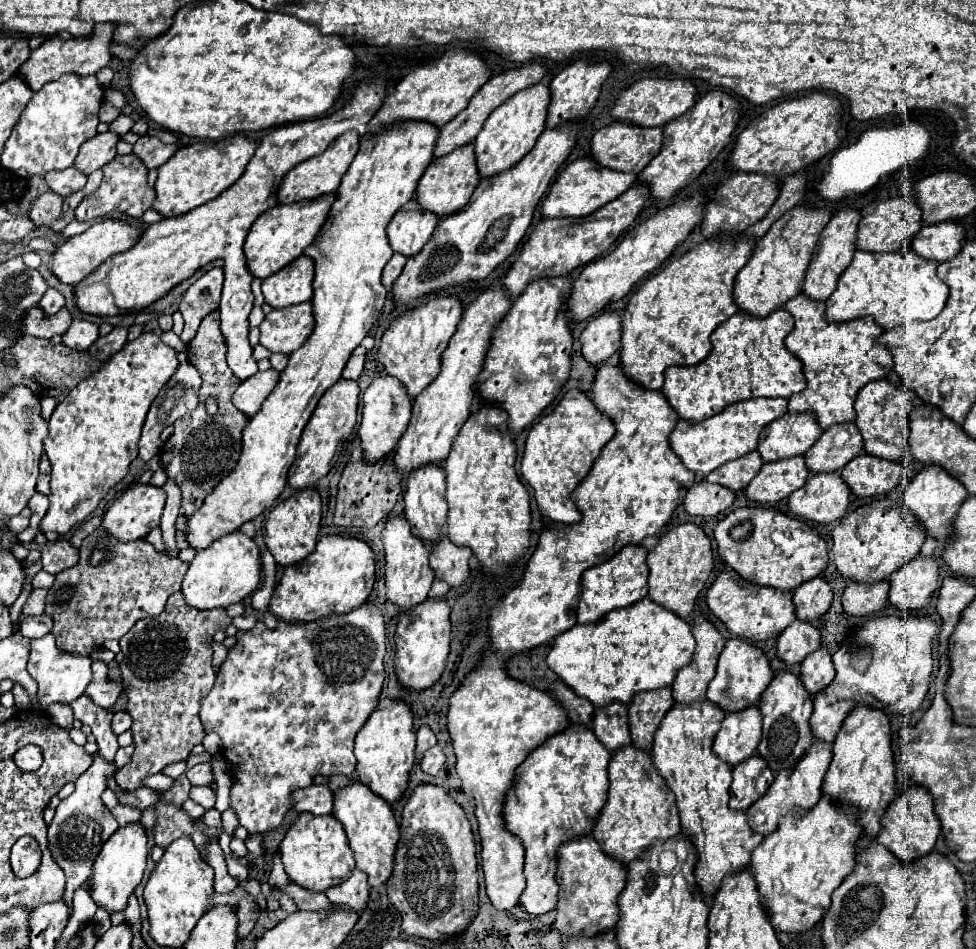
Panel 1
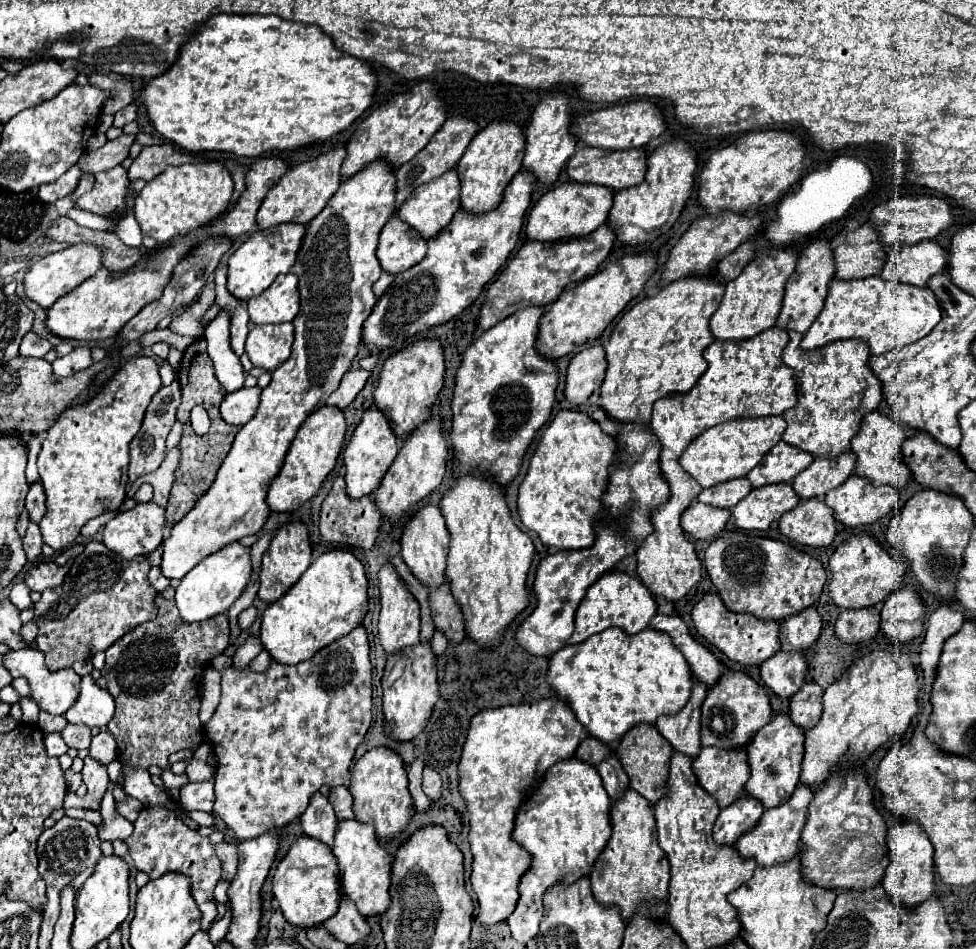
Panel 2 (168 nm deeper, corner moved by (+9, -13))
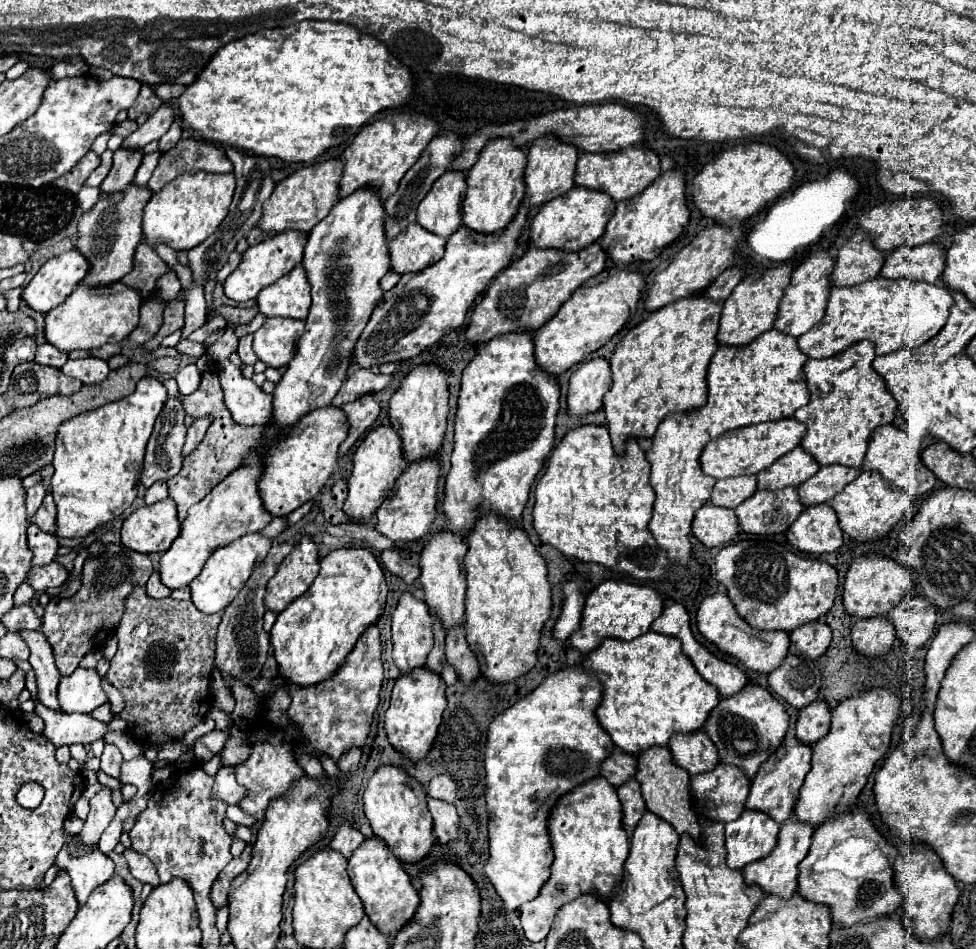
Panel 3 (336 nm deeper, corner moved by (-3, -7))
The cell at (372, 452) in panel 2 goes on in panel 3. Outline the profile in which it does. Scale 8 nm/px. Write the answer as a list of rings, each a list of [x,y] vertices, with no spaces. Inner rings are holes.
[[[378,426],[368,432],[362,444],[356,448],[352,458],[352,476],[348,478],[348,498],[344,502],[344,512],[354,522],[370,522],[374,512],[380,508],[388,492],[392,490],[396,478],[408,466],[402,452],[402,438],[392,426]]]

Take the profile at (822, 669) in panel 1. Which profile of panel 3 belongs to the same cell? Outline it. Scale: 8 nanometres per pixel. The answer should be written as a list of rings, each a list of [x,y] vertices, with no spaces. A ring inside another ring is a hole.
[[[814,700],[806,708],[798,712],[796,722],[796,736],[802,742],[814,744],[820,740],[820,736],[826,736],[830,728],[830,708],[824,704],[824,700]]]

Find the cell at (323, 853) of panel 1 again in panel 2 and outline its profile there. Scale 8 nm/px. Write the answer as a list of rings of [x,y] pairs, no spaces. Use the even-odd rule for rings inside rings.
[[[302,836],[292,844],[286,858],[278,864],[272,882],[274,882],[274,898],[280,904],[284,920],[304,930],[320,926],[322,922],[332,918],[342,900],[336,856],[320,840],[308,836]]]

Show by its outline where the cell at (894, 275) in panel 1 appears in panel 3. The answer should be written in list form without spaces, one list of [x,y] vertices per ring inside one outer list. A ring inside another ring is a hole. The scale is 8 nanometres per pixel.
[[[878,276],[856,286],[834,286],[826,316],[808,334],[798,338],[798,346],[810,358],[834,356],[860,340],[872,340],[876,344],[876,354],[890,354],[898,348],[918,348],[944,328],[952,304],[954,298],[946,288],[906,278],[890,280]]]

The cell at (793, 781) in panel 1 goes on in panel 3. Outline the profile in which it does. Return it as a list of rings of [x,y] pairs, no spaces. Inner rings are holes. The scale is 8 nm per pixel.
[[[792,810],[792,814],[788,816],[788,820],[780,826],[780,834],[778,834],[778,842],[774,846],[774,850],[760,858],[760,860],[754,860],[750,862],[748,866],[744,866],[744,880],[746,884],[758,884],[764,892],[772,892],[772,894],[778,894],[782,898],[788,898],[794,894],[796,890],[796,876],[798,876],[798,864],[806,858],[808,854],[808,848],[810,848],[810,836],[812,836],[814,828],[812,824],[808,822],[800,822],[796,818],[796,812]]]

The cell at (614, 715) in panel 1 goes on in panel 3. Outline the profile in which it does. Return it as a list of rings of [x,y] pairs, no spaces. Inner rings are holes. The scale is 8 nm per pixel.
[[[630,778],[628,782],[618,786],[618,798],[622,802],[622,812],[624,812],[624,828],[628,832],[632,832],[632,828],[636,826],[636,822],[640,820],[642,812],[644,812],[644,798],[640,794],[640,784],[636,782],[636,778]]]

